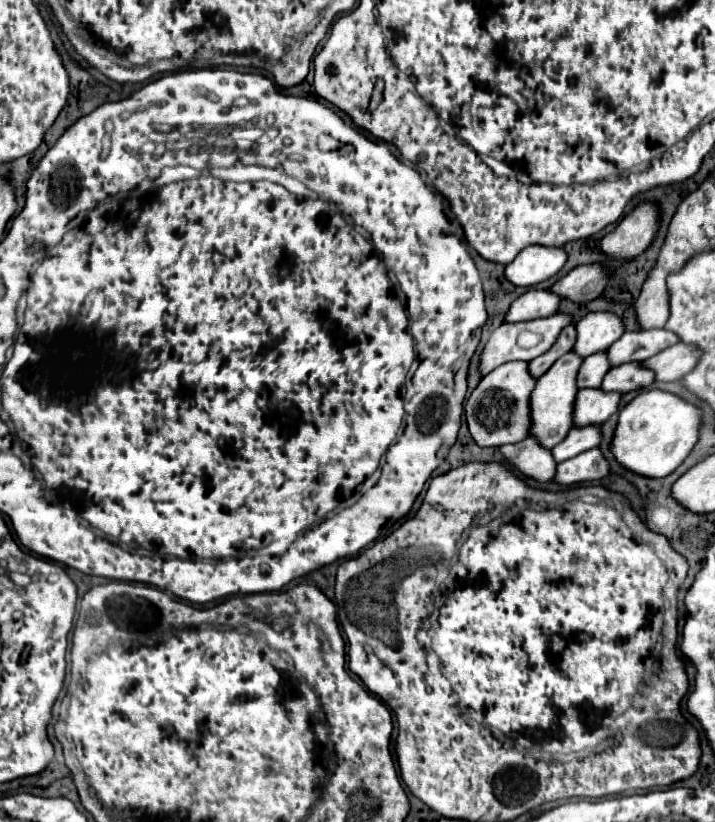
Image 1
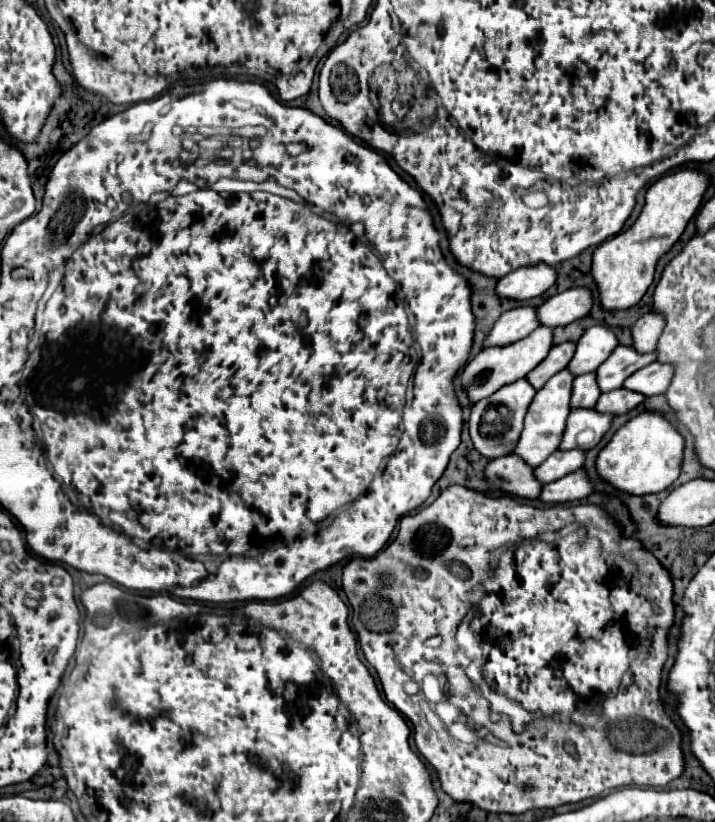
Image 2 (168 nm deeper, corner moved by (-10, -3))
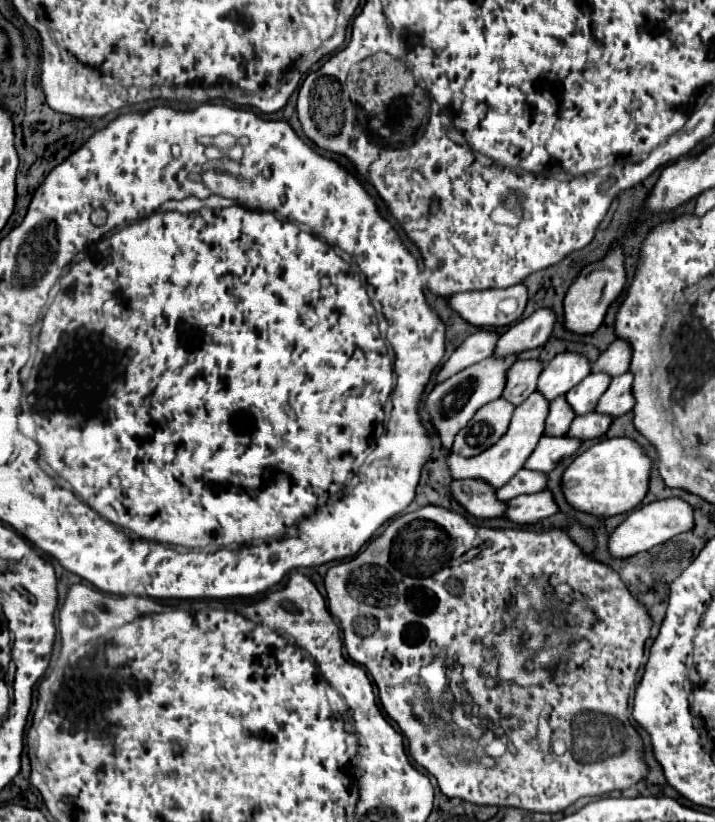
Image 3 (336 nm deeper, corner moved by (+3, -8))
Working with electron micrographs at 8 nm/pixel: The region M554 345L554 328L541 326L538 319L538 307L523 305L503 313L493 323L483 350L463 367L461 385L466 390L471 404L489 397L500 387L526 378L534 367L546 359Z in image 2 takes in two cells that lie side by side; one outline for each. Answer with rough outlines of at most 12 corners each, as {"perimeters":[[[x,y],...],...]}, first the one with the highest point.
{"perimeters":[[[538,307],[510,309],[493,323],[483,346],[509,345],[538,327]],[[541,326],[463,367],[471,404],[526,378],[554,346]]]}

